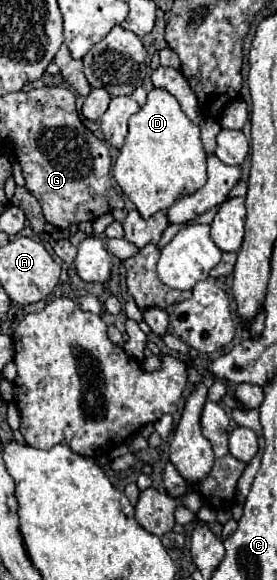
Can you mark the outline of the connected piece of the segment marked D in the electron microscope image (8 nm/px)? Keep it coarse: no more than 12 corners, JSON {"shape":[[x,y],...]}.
{"shape":[[153,87],[113,177],[147,219],[205,185],[199,127]]}

